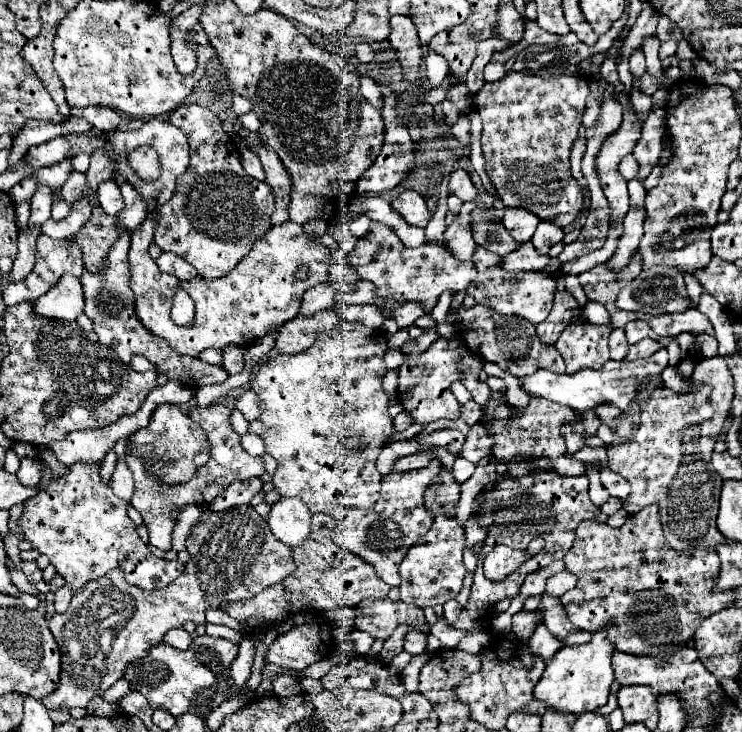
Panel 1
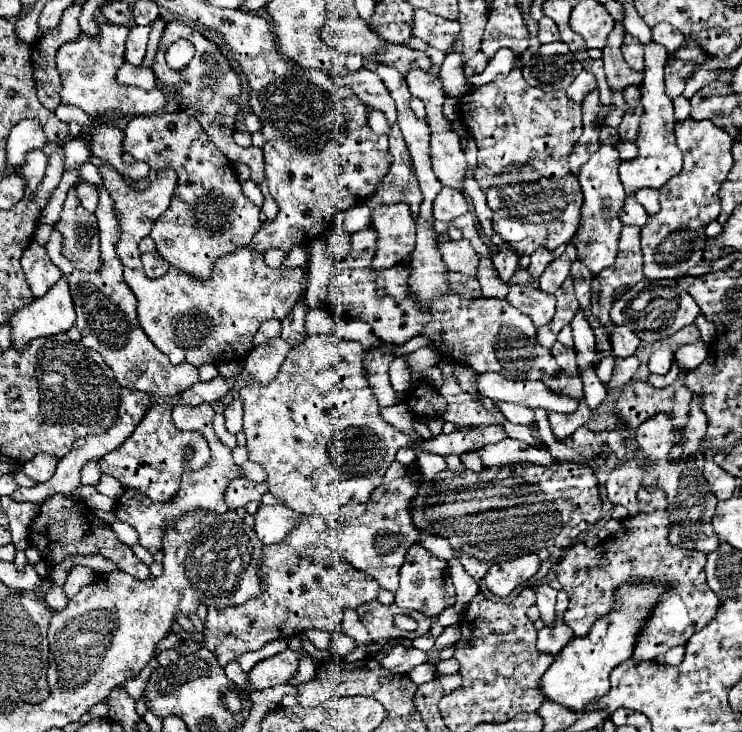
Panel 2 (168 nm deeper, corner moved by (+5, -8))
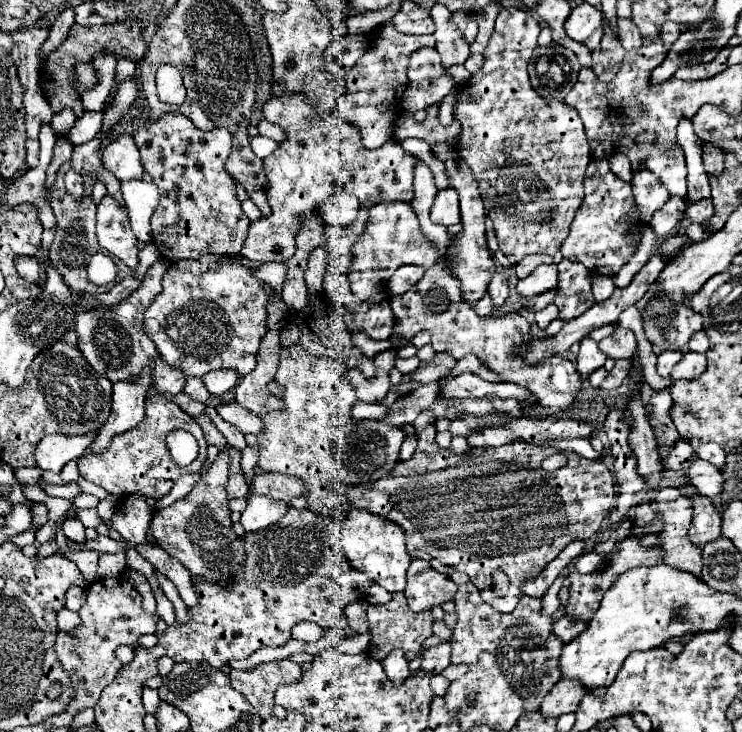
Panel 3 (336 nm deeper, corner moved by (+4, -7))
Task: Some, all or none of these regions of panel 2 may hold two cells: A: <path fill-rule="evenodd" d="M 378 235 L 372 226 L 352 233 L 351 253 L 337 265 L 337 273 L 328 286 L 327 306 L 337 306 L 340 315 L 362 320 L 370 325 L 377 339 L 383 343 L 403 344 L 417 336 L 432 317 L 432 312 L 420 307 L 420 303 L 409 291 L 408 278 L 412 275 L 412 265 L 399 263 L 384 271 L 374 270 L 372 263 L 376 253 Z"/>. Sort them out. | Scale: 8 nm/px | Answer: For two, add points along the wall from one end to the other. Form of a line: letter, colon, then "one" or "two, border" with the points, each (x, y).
A: one

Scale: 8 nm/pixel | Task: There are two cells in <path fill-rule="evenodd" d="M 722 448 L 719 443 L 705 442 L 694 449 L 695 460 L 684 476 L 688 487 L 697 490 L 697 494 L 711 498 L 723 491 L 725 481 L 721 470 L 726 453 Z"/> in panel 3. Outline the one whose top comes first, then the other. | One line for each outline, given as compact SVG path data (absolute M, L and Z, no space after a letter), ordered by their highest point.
M705 442L698 449L694 449L695 458L703 459L712 463L717 469L721 469L725 465L726 453L722 449L721 444L713 442Z
M695 458L684 476L690 489L695 489L697 494L708 498L720 494L725 485L721 469L700 458Z

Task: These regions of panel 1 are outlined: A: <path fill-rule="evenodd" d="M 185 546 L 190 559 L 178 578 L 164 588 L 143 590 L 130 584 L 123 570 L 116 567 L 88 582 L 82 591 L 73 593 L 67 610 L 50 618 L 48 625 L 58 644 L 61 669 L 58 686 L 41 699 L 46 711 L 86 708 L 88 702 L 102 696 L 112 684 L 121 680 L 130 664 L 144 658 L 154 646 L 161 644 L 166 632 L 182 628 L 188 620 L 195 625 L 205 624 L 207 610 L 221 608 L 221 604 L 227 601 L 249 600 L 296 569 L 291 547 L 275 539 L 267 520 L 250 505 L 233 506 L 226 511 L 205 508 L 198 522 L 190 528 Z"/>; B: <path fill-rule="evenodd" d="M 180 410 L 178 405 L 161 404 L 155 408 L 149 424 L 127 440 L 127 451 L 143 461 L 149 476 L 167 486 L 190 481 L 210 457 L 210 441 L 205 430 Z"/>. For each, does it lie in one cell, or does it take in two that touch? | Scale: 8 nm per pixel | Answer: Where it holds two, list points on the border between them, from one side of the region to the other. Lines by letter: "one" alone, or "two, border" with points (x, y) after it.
A: one
B: one

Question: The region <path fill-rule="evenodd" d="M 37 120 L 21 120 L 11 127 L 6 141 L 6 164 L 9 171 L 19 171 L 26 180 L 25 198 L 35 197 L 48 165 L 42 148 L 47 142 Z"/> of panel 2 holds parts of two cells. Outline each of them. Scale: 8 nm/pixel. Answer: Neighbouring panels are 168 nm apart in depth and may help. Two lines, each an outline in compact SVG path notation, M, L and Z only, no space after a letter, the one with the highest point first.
M21 120L12 126L6 141L6 164L9 171L19 170L19 167L25 165L28 153L42 149L47 141L37 120Z
M42 149L32 150L26 156L25 165L19 167L19 172L26 180L24 192L25 198L32 199L35 197L37 187L40 186L48 165L48 157Z

